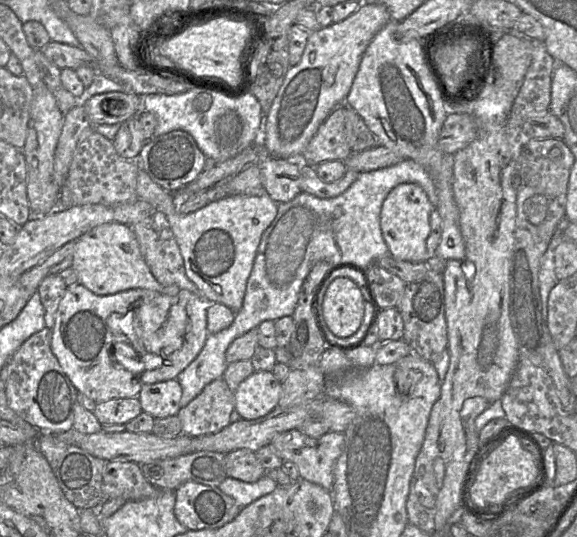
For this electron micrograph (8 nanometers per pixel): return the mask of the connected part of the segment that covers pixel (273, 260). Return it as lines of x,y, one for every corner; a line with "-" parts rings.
403,159
398,164
395,164
395,165
392,165
389,167
381,168
378,170
372,170
372,171
365,172
365,173
360,173
357,180
355,182
353,182
352,185
345,192
343,192
342,194
340,194
337,197
319,198
319,197
316,197
316,196
311,195
309,193
299,193
290,202
278,204
277,216
275,217
275,219
271,223
271,225
265,230
265,232
262,235
262,239
261,239
261,242
260,242
258,250
257,250
254,265
253,265
252,271
251,271
250,276
249,276
248,281
247,281
243,305
242,305
241,309
238,312
236,312
235,319
234,319
233,323
231,324
231,326
229,326
228,328
226,328
220,332
213,333
213,334
209,333
209,335
207,336
205,345
202,348
201,352
177,376
177,380
179,381
181,387
182,387
182,396
181,396
181,400
180,400
180,407
181,408
188,405
197,395
199,395
207,384
209,384
213,380
216,380
216,379
223,377
223,374
224,374
226,367
228,365
228,363
226,361
226,352
227,352
227,349
229,348
230,344
236,338
244,335
245,333
247,333
251,329
257,328
263,321
266,321
266,320
276,321
277,319
280,319
282,317
293,315
295,308
298,304
299,293
300,293
301,287
302,287
305,279
307,278
310,270
317,262
327,261
331,264
329,268
334,267
334,266
338,266
338,265
353,265
353,266
356,266
356,267
360,268
362,271
367,273
367,268
369,266
371,266
372,264
374,264
377,259
389,254
388,247
383,239
382,232
380,229
380,212
381,212
381,207
382,207
383,201
385,200
385,198
389,194
389,192
394,187
396,187
397,185
402,184
402,183
415,183
415,184
421,186
423,188
423,190
425,191
425,193
427,194
431,204
436,208
436,206
438,204
438,195
437,195
436,188
435,188
435,185
434,185
434,182
433,182
431,176
429,175
429,173
425,170
425,168
423,166
421,166
417,162
410,160
410,159

